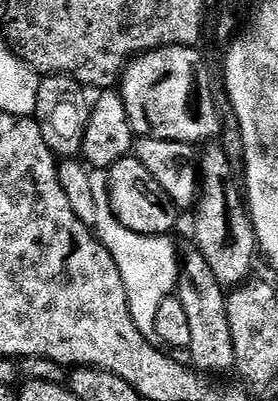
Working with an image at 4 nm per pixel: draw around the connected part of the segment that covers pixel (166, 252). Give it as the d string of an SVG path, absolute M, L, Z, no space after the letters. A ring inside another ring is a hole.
M105 201L98 202L98 222L94 231L99 242L109 249L110 255L121 271L133 325L137 325L137 329L146 339L154 340L158 306L176 290L179 279L181 259L170 240L171 237L143 235L121 225L119 219L112 213L110 204Z

